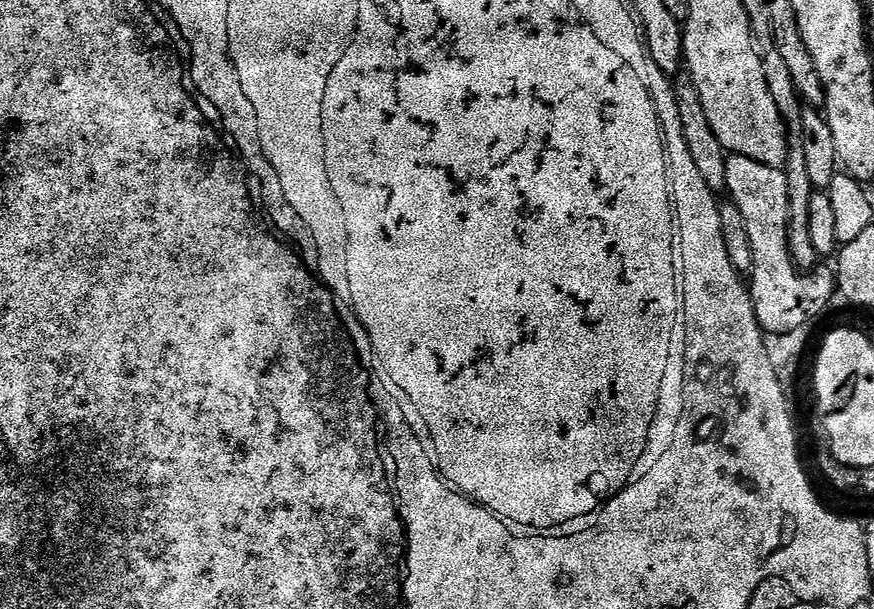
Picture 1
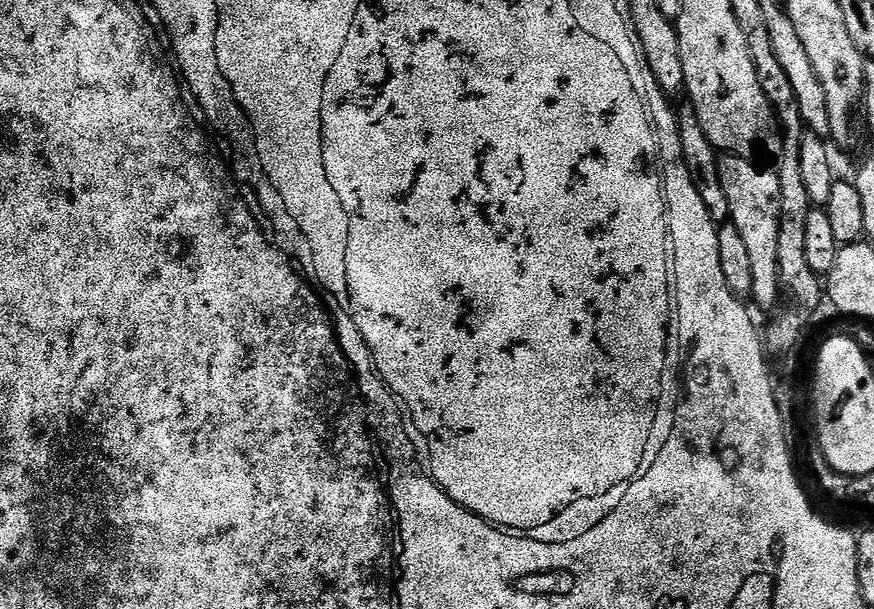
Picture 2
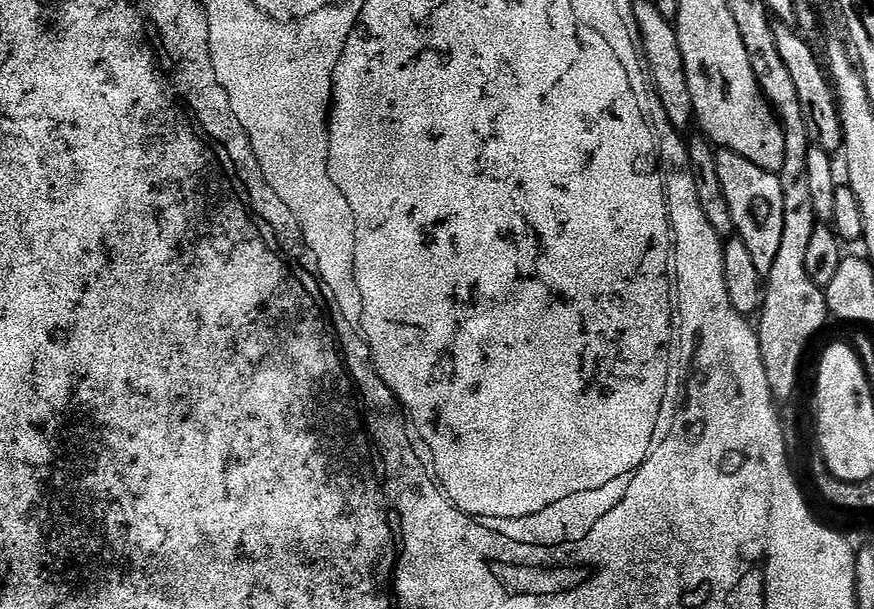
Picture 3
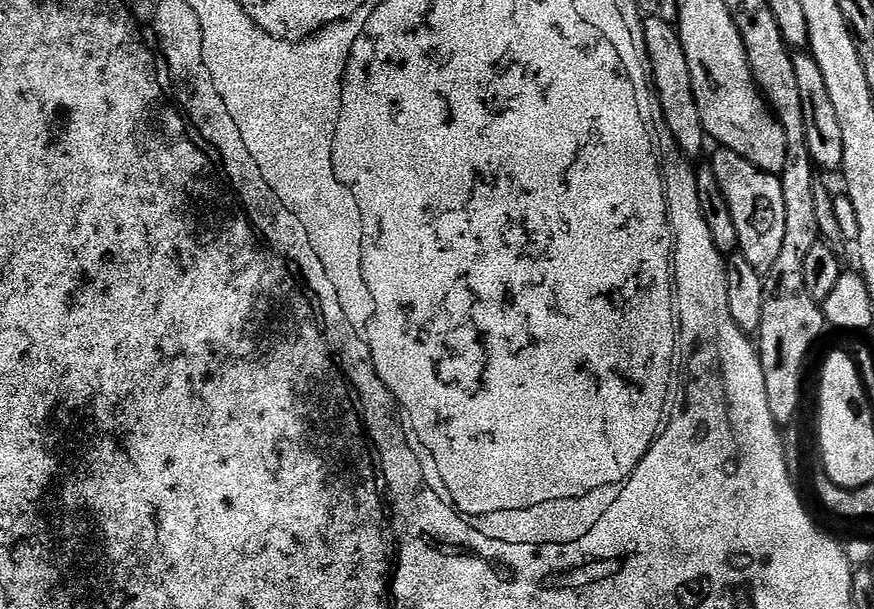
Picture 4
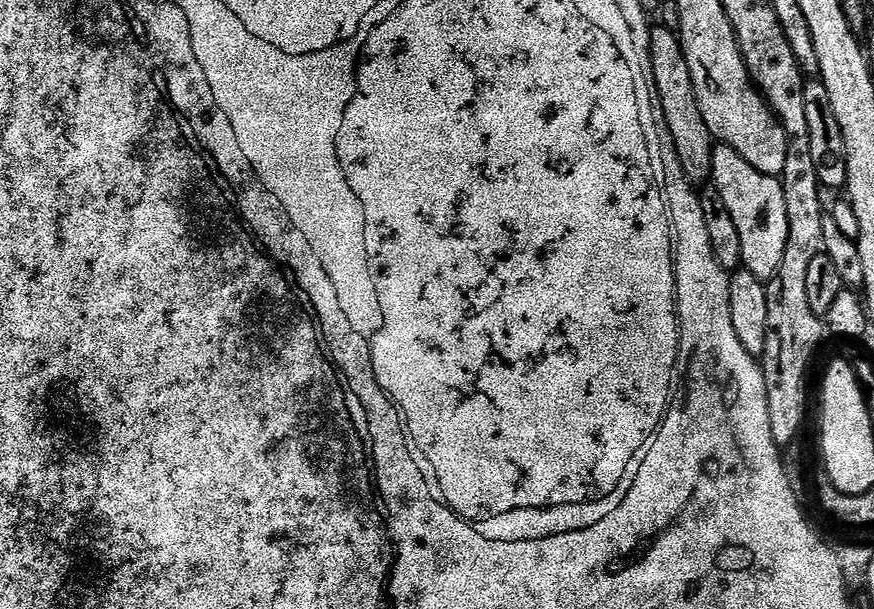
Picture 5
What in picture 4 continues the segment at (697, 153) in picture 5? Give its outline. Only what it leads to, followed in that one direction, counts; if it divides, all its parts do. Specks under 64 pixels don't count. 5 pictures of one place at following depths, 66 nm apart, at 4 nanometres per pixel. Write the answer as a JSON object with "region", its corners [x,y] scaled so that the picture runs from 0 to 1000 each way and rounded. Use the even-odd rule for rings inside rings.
{"region":[[[749,23],[736,34],[739,112],[753,172],[753,190],[760,195],[763,222],[771,227],[784,258],[793,259],[805,243],[808,218],[803,207],[803,187],[799,187],[799,167],[789,135],[789,102],[785,102],[785,82],[780,82],[777,51],[770,41],[757,36]]]}

